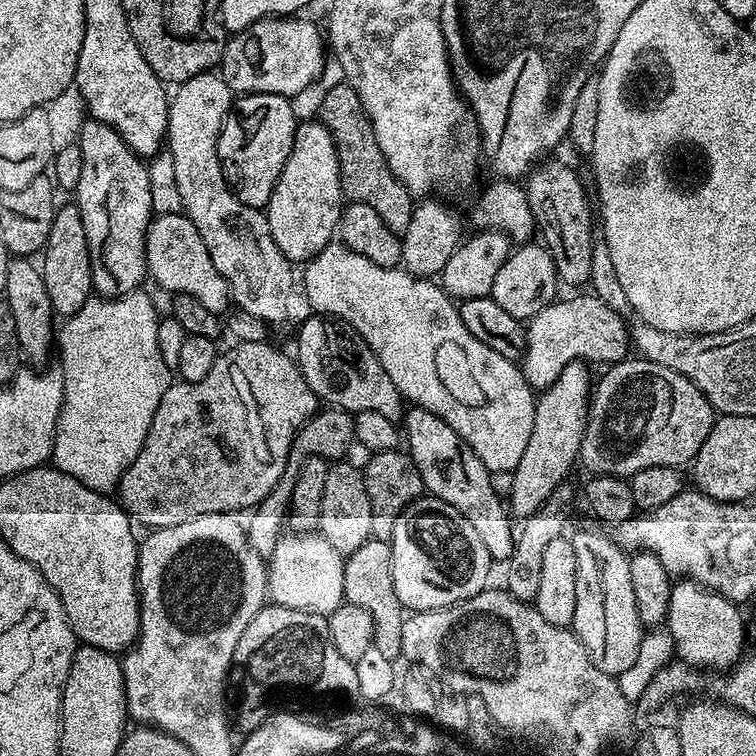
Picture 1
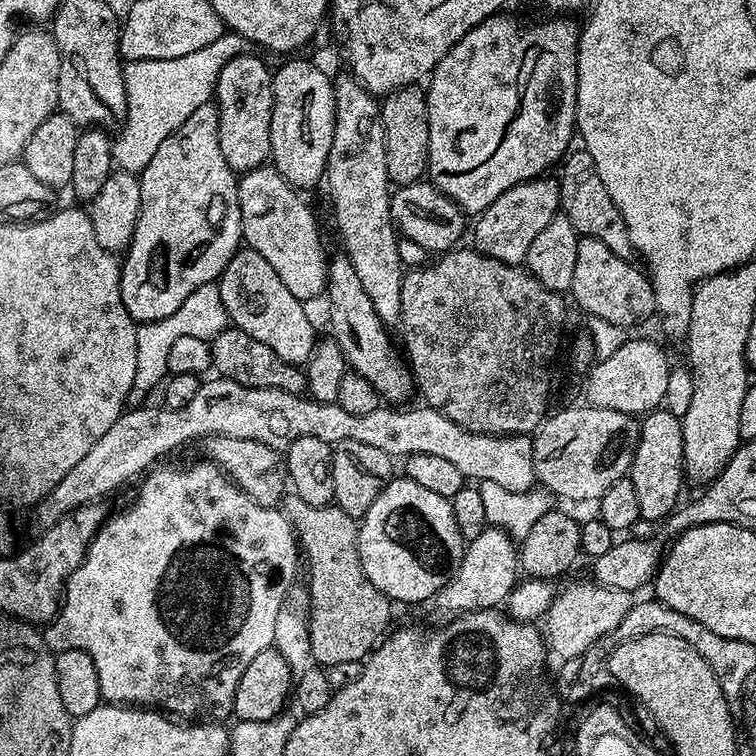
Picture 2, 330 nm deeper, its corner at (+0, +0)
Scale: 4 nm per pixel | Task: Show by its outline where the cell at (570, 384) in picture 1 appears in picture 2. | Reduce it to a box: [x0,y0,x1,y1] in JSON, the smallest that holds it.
[434,526,520,614]

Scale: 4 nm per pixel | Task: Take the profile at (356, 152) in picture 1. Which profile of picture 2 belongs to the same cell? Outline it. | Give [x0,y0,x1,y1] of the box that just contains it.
[380,86,428,185]

